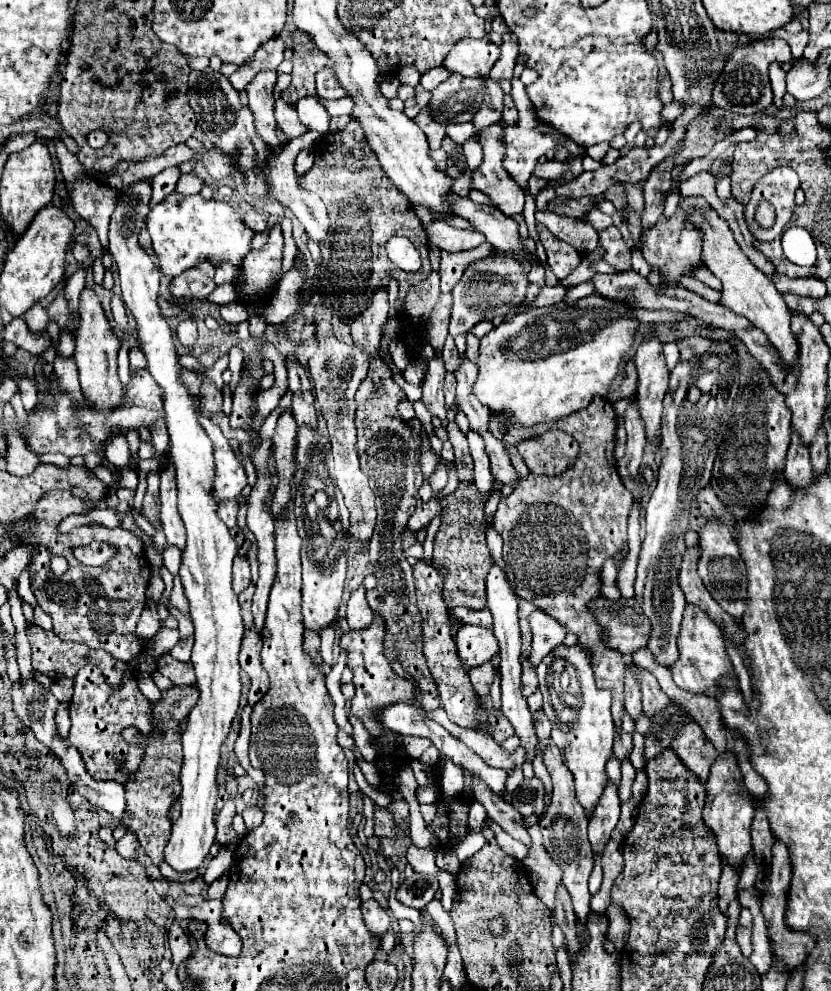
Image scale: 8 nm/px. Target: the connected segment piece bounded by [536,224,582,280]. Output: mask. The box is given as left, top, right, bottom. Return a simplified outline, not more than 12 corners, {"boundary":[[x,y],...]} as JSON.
{"boundary":[[538,224],[548,264],[560,280],[580,264],[580,252]]}

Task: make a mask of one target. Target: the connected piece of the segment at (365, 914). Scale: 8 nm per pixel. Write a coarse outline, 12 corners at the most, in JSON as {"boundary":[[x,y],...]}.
{"boundary":[[374,898],[362,902],[362,920],[378,940],[390,928],[390,916]]}

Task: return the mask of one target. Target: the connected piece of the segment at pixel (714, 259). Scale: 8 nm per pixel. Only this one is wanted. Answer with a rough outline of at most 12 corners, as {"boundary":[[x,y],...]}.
{"boundary":[[686,208],[720,304],[796,362],[790,308],[714,208]]}

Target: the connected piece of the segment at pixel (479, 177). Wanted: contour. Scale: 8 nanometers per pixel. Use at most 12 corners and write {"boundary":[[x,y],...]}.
{"boundary":[[500,124],[484,130],[472,188],[506,216],[520,216],[524,192],[502,168]]}

